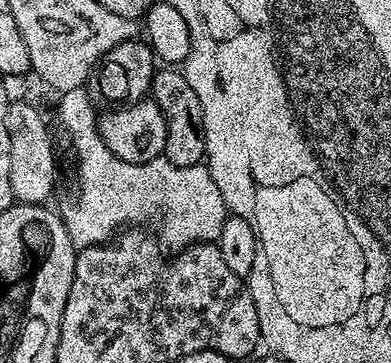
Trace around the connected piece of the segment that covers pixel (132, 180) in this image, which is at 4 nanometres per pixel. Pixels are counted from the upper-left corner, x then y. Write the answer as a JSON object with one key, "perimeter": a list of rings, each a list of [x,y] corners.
{"perimeter":[[[80,86],[57,96],[58,119],[70,138],[70,147],[78,162],[78,196],[64,210],[64,222],[74,248],[108,243],[127,225],[145,225],[153,229],[163,248],[170,250],[171,247],[171,252],[174,253],[191,243],[213,243],[218,240],[220,229],[224,229],[228,208],[224,197],[220,197],[220,189],[216,189],[216,181],[212,181],[210,170],[202,163],[187,167],[172,165],[172,161],[164,157],[143,163],[120,161],[120,157],[116,157],[116,153],[112,153],[112,149],[104,145],[98,133],[96,110],[94,111],[94,103],[86,90],[85,86]]]}

